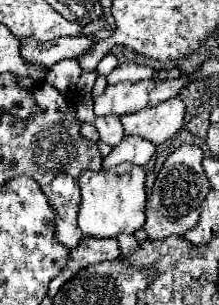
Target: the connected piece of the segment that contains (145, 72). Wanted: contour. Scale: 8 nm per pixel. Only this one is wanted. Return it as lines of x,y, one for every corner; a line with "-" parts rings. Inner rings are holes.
125,63
123,67
117,67
111,75
107,75
107,83
121,83
121,81
139,81
139,79
151,79
157,75
159,69
137,65
137,63

